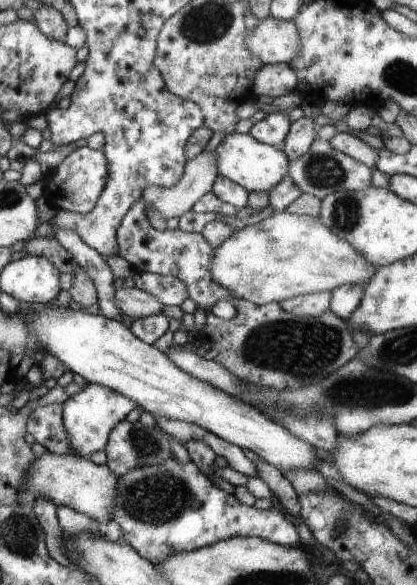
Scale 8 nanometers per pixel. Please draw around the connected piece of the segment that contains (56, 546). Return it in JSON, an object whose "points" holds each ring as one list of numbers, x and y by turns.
{"points":[[36,495,31,507,45,533,45,544,52,559,62,565,73,567,63,552,62,527,57,518,57,506,50,499]]}

